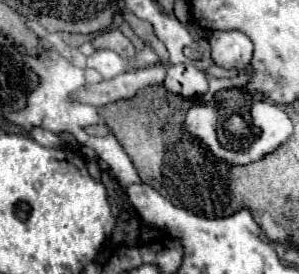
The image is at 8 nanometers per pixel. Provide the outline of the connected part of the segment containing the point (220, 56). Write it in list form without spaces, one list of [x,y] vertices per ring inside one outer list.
[[[215,30],[209,38],[215,64],[225,68],[247,68],[253,58],[253,42],[239,30]]]

